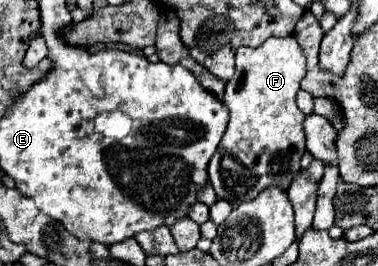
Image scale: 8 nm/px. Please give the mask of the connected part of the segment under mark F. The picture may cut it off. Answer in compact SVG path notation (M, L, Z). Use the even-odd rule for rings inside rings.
M295 36L269 38L259 48L241 46L235 60L235 76L227 82L223 94L231 120L219 152L215 152L209 164L209 180L217 198L233 206L257 198L269 186L287 190L299 174L299 160L305 154L305 114L295 104L299 82L305 76L305 56Z

